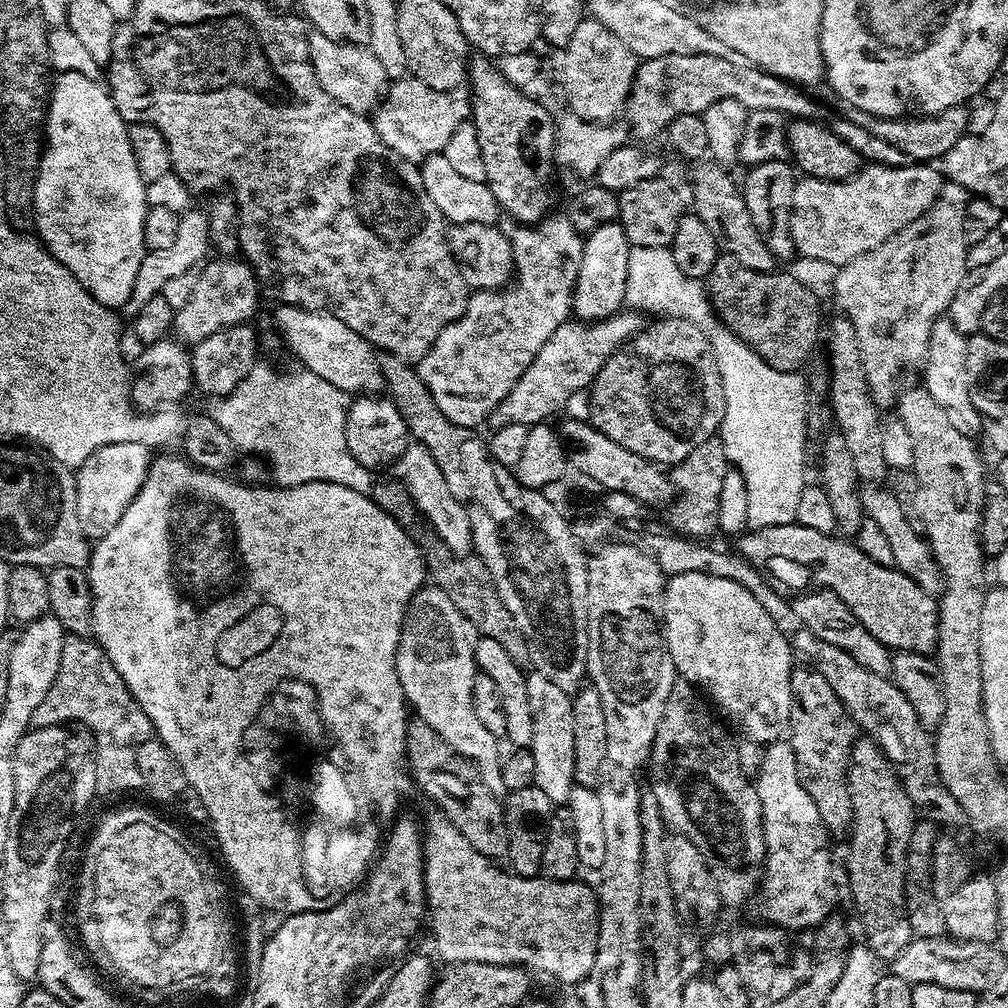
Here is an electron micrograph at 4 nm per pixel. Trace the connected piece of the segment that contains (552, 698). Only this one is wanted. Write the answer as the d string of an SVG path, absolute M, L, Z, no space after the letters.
M535 670L527 673L528 697L530 698L530 710L534 718L534 738L530 750L534 754L534 766L536 767L535 787L546 790L546 798L550 798L553 805L564 806L572 799L572 792L576 784L574 770L574 718L572 717L572 696L569 693L558 690L550 678Z

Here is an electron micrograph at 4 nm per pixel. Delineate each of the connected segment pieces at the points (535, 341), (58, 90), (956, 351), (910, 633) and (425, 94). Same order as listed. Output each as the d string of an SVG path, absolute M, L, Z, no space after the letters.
M549 215L543 221L542 226L520 226L515 229L517 231L516 233L511 233L514 283L511 286L505 286L495 291L473 291L468 297L468 309L453 324L448 324L441 330L438 338L432 344L432 349L420 359L418 371L422 382L426 386L426 390L430 390L430 394L434 398L438 410L442 410L442 414L446 414L446 418L450 418L450 422L454 422L458 426L475 429L477 427L476 424L482 423L483 420L487 421L491 417L493 410L504 401L506 394L514 386L514 382L518 382L521 374L531 366L533 358L538 354L538 350L542 350L546 338L550 338L550 334L554 334L554 330L558 330L558 326L562 326L569 319L570 313L572 312L572 290L576 286L576 275L582 262L584 240L574 230L574 226L570 226L567 215L556 215Z
M61 72L51 81L48 115L42 133L40 169L36 171L35 231L43 247L82 287L109 310L127 305L138 266L145 254L144 219L148 213L146 181L138 174L130 150L128 124L118 114L103 83L82 74Z
M941 318L934 322L930 334L928 358L922 365L924 380L922 387L928 391L930 398L938 402L938 406L950 418L952 425L965 434L976 434L982 423L980 412L970 398L970 382L966 378L966 354L968 340L952 324L951 320Z
M793 522L745 531L739 537L738 543L741 556L771 577L777 585L800 588L796 590L804 590L812 585L820 590L837 592L842 602L846 602L848 609L858 618L858 622L862 622L862 626L866 626L866 630L870 630L870 634L874 634L874 638L878 638L878 642L885 644L889 650L928 654L935 649L938 639L938 604L933 593L922 590L922 586L918 586L908 575L895 567L887 568L866 558L866 554L862 554L862 550L851 539L810 530L810 526Z
M413 76L395 80L387 87L383 98L373 111L375 132L386 142L388 148L394 150L404 160L415 164L421 163L429 156L441 153L457 125L465 121L470 108L460 101L461 94L462 92L458 90L455 92L434 90Z

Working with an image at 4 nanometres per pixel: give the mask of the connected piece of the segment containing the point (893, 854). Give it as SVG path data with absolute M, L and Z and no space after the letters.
M861 738L855 741L852 750L852 762L853 765L848 769L848 784L852 787L852 822L853 825L850 829L850 837L852 836L852 845L848 848L848 884L852 887L852 900L856 903L858 911L864 915L864 932L868 935L866 944L868 948L872 950L879 957L881 961L891 962L897 955L911 941L914 939L912 931L910 930L910 922L904 911L904 871L906 870L906 858L908 857L908 843L910 842L910 834L912 833L912 826L914 823L914 805L910 797L907 796L907 792L901 783L901 778L898 775L897 769L892 766L891 762L888 761L889 757L881 751L881 748L875 740L869 738Z

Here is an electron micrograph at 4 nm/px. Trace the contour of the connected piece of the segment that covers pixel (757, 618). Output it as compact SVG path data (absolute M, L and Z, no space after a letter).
M708 573L678 574L671 577L664 586L662 627L664 640L674 658L674 666L683 679L703 689L714 704L716 699L715 707L729 721L732 719L745 732L743 735L747 739L765 746L781 739L780 731L789 727L792 715L794 652L775 628L766 610L750 593L738 582L712 577Z

